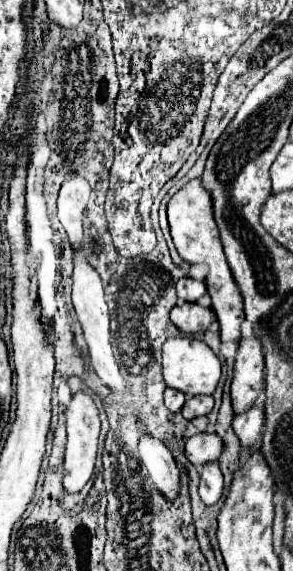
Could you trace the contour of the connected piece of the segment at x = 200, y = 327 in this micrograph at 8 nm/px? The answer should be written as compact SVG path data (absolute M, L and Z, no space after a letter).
M180 302L170 310L170 320L178 330L186 334L196 334L204 332L216 320L216 316L210 308L202 308L196 302Z

